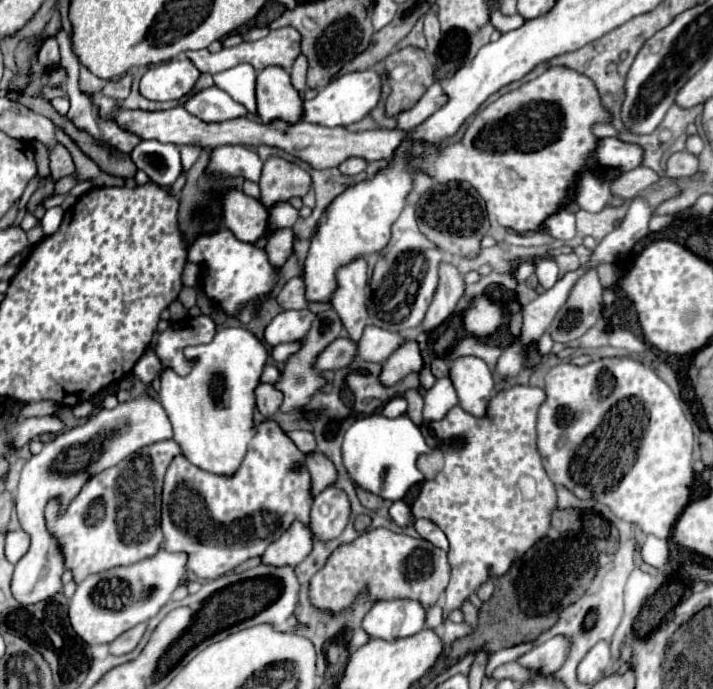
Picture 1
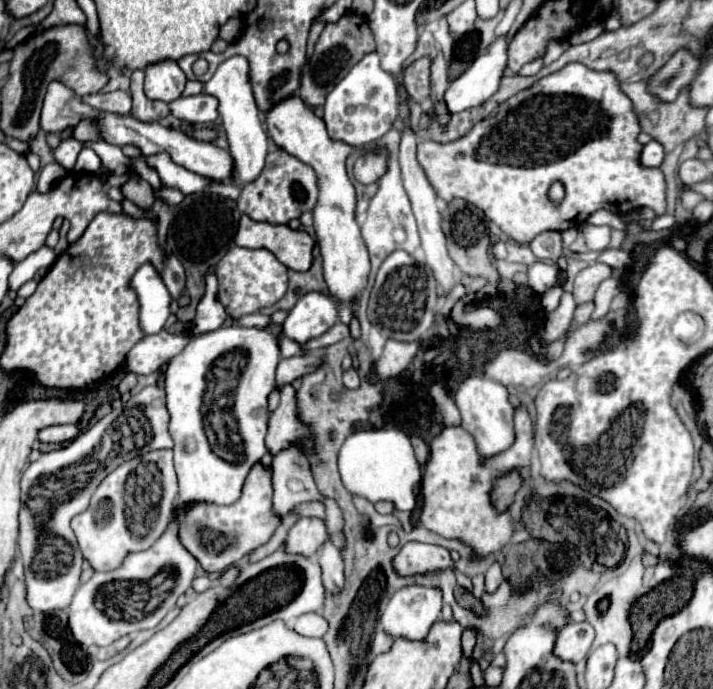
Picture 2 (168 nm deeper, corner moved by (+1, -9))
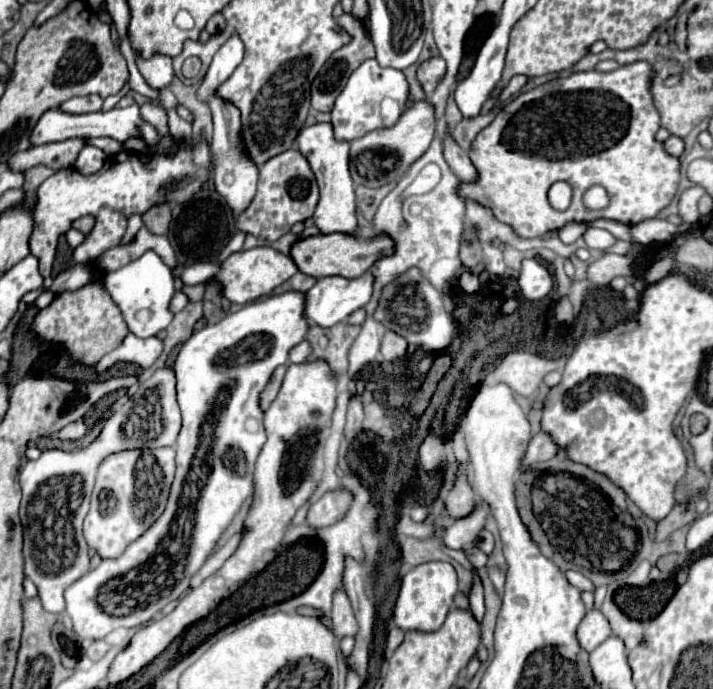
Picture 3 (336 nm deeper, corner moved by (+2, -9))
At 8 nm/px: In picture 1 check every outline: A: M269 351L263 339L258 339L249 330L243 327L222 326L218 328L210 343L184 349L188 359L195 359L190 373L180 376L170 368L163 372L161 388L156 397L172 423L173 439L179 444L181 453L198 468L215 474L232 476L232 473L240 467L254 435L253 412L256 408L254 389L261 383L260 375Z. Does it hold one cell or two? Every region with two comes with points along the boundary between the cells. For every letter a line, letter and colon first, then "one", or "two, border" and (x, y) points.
A: one

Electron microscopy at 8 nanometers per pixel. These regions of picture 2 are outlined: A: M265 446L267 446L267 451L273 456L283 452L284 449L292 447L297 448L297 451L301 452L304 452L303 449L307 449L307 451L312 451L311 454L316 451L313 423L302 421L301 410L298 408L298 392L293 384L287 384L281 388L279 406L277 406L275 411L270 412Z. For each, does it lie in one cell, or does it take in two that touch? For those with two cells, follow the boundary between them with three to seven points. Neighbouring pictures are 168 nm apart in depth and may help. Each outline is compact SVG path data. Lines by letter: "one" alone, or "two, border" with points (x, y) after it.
A: one

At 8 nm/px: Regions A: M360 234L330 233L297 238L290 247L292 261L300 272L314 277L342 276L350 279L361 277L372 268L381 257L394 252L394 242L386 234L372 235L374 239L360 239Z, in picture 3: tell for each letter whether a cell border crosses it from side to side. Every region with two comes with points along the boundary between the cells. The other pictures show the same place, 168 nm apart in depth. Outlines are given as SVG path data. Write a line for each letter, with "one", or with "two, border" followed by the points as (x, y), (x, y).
A: one

